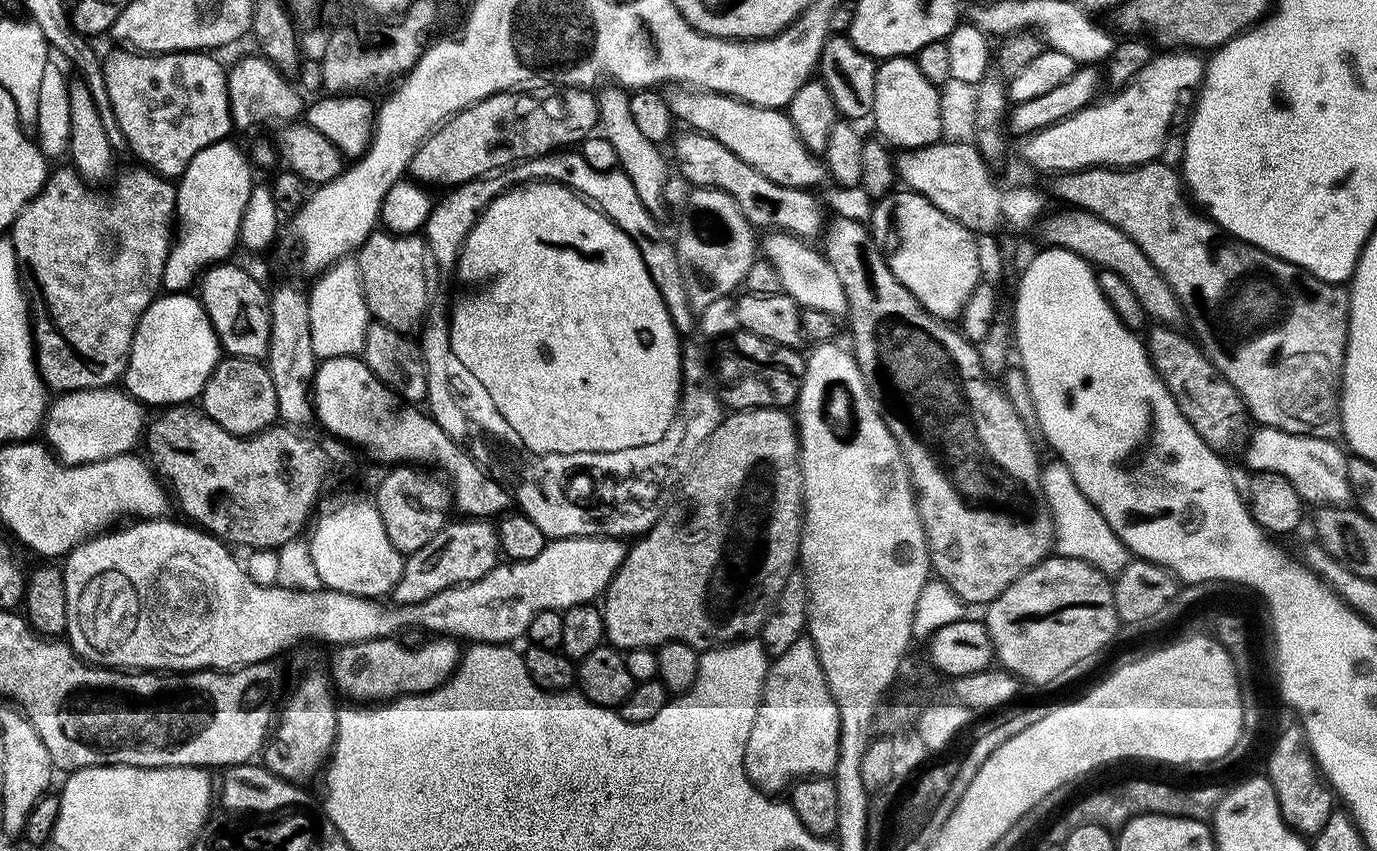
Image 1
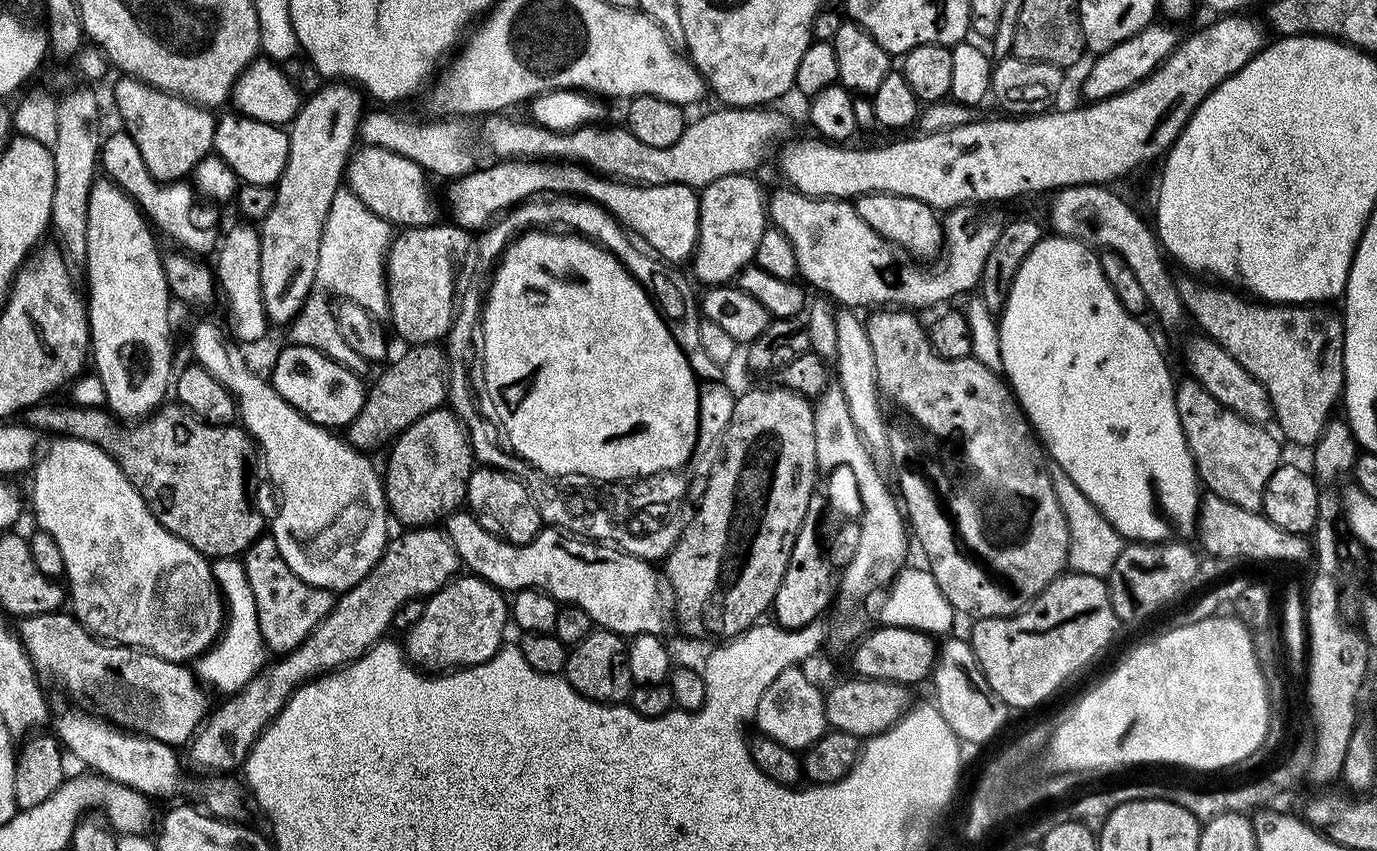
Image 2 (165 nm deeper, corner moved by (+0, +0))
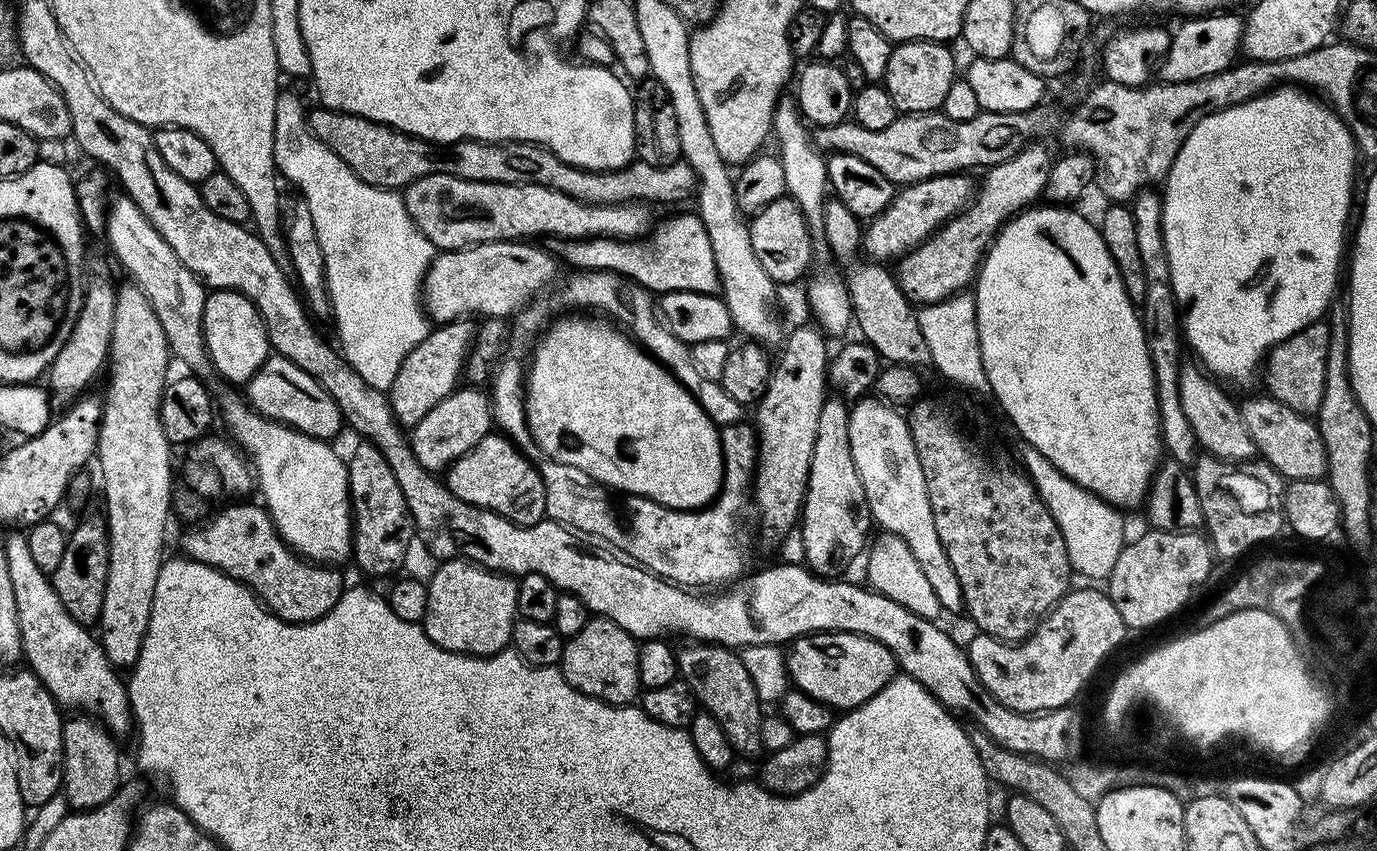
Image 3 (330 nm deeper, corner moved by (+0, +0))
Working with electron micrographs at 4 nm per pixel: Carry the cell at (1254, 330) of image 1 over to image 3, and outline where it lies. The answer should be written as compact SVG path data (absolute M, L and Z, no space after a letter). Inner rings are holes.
M1317 322L1307 324L1303 330L1277 344L1266 357L1263 369L1264 380L1268 383L1267 395L1273 396L1278 402L1290 406L1290 410L1301 412L1302 415L1315 417L1322 406L1322 390L1326 382L1326 358L1330 346L1330 330L1328 324Z

